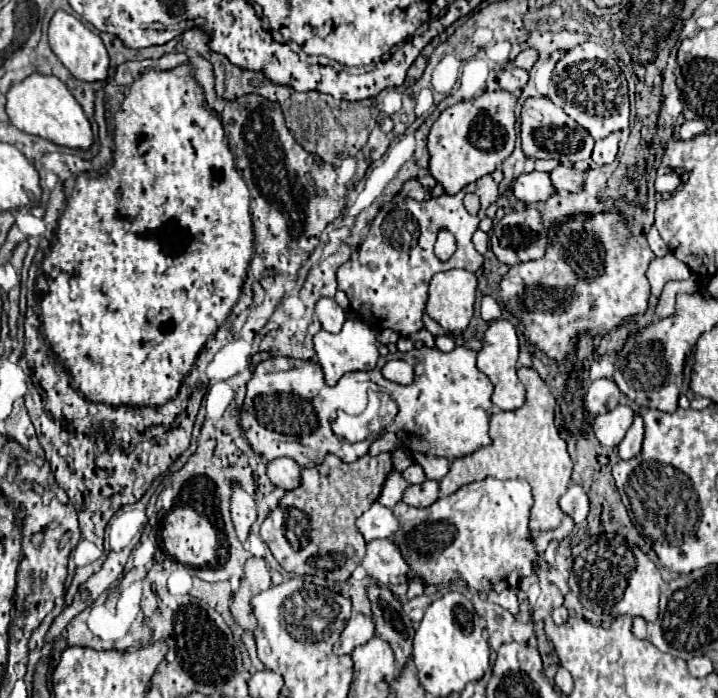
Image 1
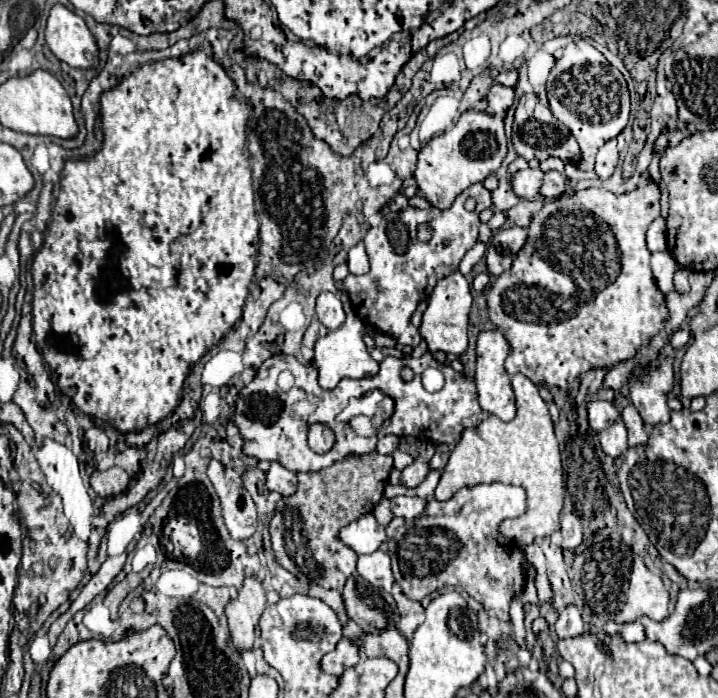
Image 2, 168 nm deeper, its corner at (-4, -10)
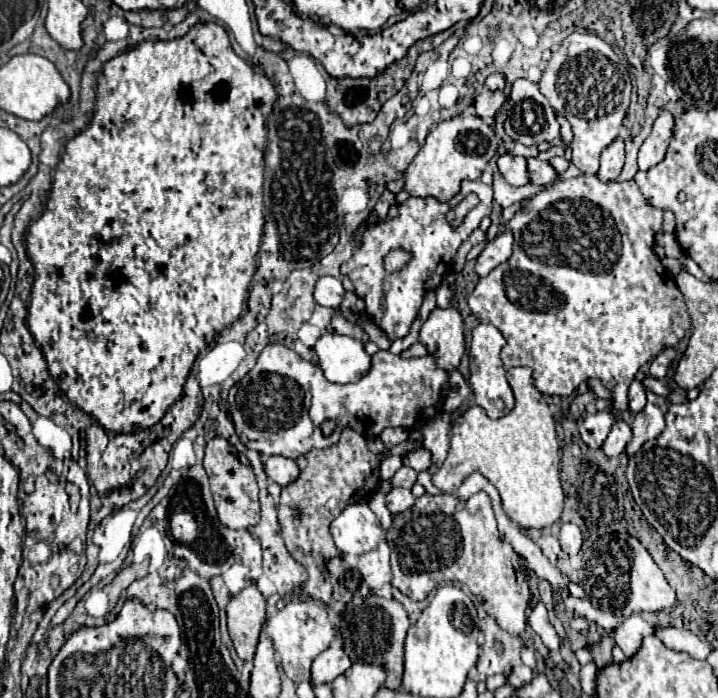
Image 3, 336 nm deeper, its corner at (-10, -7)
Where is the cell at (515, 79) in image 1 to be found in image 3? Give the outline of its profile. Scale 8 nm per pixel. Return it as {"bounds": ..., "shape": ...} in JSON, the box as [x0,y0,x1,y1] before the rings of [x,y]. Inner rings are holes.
{"bounds":[474,89,506,119],"shape":[[[484,89],[476,101],[474,101],[474,107],[476,107],[476,115],[482,117],[482,119],[494,119],[494,115],[498,113],[498,109],[506,103],[506,95],[502,91],[490,91],[490,89]]]}

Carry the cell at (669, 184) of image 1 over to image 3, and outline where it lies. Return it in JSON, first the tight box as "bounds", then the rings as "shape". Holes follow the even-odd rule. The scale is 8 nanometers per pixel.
{"bounds":[468,175,690,409],"shape":[[[580,175],[574,179],[554,181],[552,185],[544,187],[538,195],[528,199],[524,209],[518,211],[508,225],[514,233],[512,257],[506,263],[498,265],[490,275],[482,277],[480,283],[476,285],[476,289],[472,291],[472,295],[468,297],[468,305],[470,305],[472,313],[480,321],[488,321],[494,327],[498,327],[502,331],[502,335],[506,337],[506,347],[500,353],[504,367],[506,369],[532,367],[534,369],[534,383],[536,383],[538,391],[544,395],[560,395],[560,397],[572,395],[578,389],[578,385],[582,381],[586,381],[588,377],[600,377],[602,383],[612,391],[614,407],[628,409],[628,387],[634,381],[634,375],[638,373],[638,369],[644,363],[648,363],[650,359],[654,359],[662,349],[666,349],[670,345],[678,345],[678,341],[686,335],[686,331],[690,331],[690,317],[688,317],[682,293],[676,287],[672,273],[668,273],[662,267],[658,255],[652,251],[654,235],[662,229],[662,209],[652,207],[642,197],[642,193],[634,181],[624,181],[624,183],[608,181],[608,183],[604,183],[596,175]]]}

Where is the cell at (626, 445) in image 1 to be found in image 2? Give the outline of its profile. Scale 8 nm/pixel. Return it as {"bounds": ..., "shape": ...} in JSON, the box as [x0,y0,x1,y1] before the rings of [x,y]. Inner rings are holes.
{"bounds":[622,404,648,446],"shape":[[[628,404],[624,410],[622,410],[622,420],[626,424],[626,430],[628,430],[628,444],[630,446],[638,446],[642,444],[646,438],[648,438],[648,432],[646,432],[646,426],[638,414],[638,410]]]}

